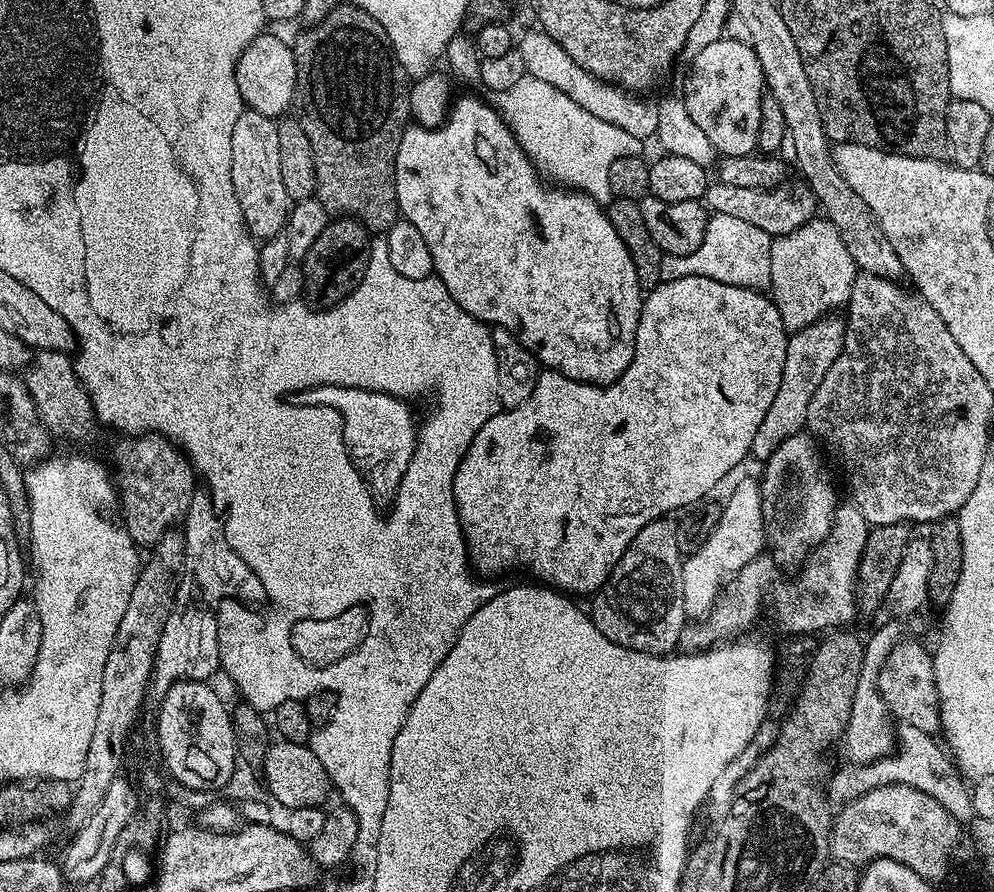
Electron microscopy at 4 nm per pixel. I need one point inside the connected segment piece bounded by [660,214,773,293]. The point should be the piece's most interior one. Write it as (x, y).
(734, 252)

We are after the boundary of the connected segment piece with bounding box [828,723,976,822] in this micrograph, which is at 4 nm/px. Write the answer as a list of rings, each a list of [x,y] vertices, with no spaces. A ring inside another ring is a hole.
[[[901,723],[900,749],[896,756],[886,756],[873,764],[858,764],[844,768],[841,772],[833,771],[828,788],[829,799],[836,806],[854,802],[859,796],[864,796],[870,790],[887,784],[905,784],[911,788],[922,790],[922,794],[930,794],[941,804],[950,815],[958,821],[968,822],[976,815],[972,805],[972,789],[966,783],[965,777],[956,767],[953,757],[943,747],[935,744],[933,737],[927,732],[918,730],[918,726]]]

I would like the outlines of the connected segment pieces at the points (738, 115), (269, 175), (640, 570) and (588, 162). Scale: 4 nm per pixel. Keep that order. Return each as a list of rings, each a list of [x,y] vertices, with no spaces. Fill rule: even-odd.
[[[721,38],[691,57],[692,69],[684,84],[682,99],[690,118],[714,142],[717,153],[725,156],[751,156],[757,151],[758,122],[766,95],[764,71],[751,43]]]
[[[246,110],[232,135],[232,181],[244,226],[249,237],[265,242],[279,237],[288,222],[290,201],[282,184],[282,161],[278,158],[277,121],[271,116]]]
[[[665,518],[642,526],[634,542],[626,546],[626,554],[622,554],[622,558],[614,566],[608,581],[590,600],[592,603],[590,615],[594,626],[598,626],[598,630],[602,630],[606,638],[610,638],[610,642],[618,642],[618,646],[626,646],[630,650],[638,650],[651,656],[669,655],[675,649],[672,647],[681,643],[682,633],[686,627],[682,590],[684,560],[680,550],[678,528],[675,528],[672,522],[671,519]]]
[[[530,74],[518,78],[518,83],[510,86],[510,90],[495,93],[494,107],[541,177],[549,176],[556,183],[553,185],[583,193],[601,206],[611,204],[614,199],[610,190],[610,165],[618,162],[618,158],[639,156],[645,151],[645,141],[634,138],[634,134],[626,134],[626,130],[618,130],[618,126],[610,126],[610,122],[602,122],[602,118],[594,118],[590,110],[582,110],[578,102],[566,98],[562,90],[554,90],[554,86]]]

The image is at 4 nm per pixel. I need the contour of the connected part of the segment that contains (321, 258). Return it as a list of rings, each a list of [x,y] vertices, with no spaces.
[[[333,219],[326,226],[326,230],[318,234],[318,242],[310,246],[308,255],[302,261],[303,295],[309,296],[307,299],[321,309],[332,308],[335,304],[340,304],[345,296],[349,296],[355,290],[358,282],[362,282],[371,256],[372,240],[367,228],[363,228],[356,220]]]

